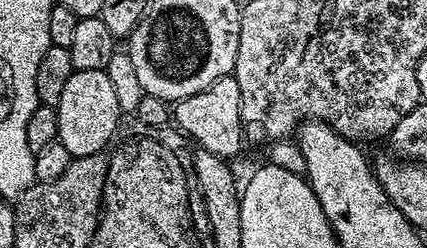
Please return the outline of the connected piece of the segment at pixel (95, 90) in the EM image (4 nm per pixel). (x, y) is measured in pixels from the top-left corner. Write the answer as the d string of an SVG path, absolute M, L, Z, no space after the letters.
M75 69L72 75L68 75L68 84L64 86L64 92L60 94L60 103L56 108L58 142L68 147L71 158L87 157L103 152L115 140L114 132L118 129L118 117L123 116L105 69L96 71Z

